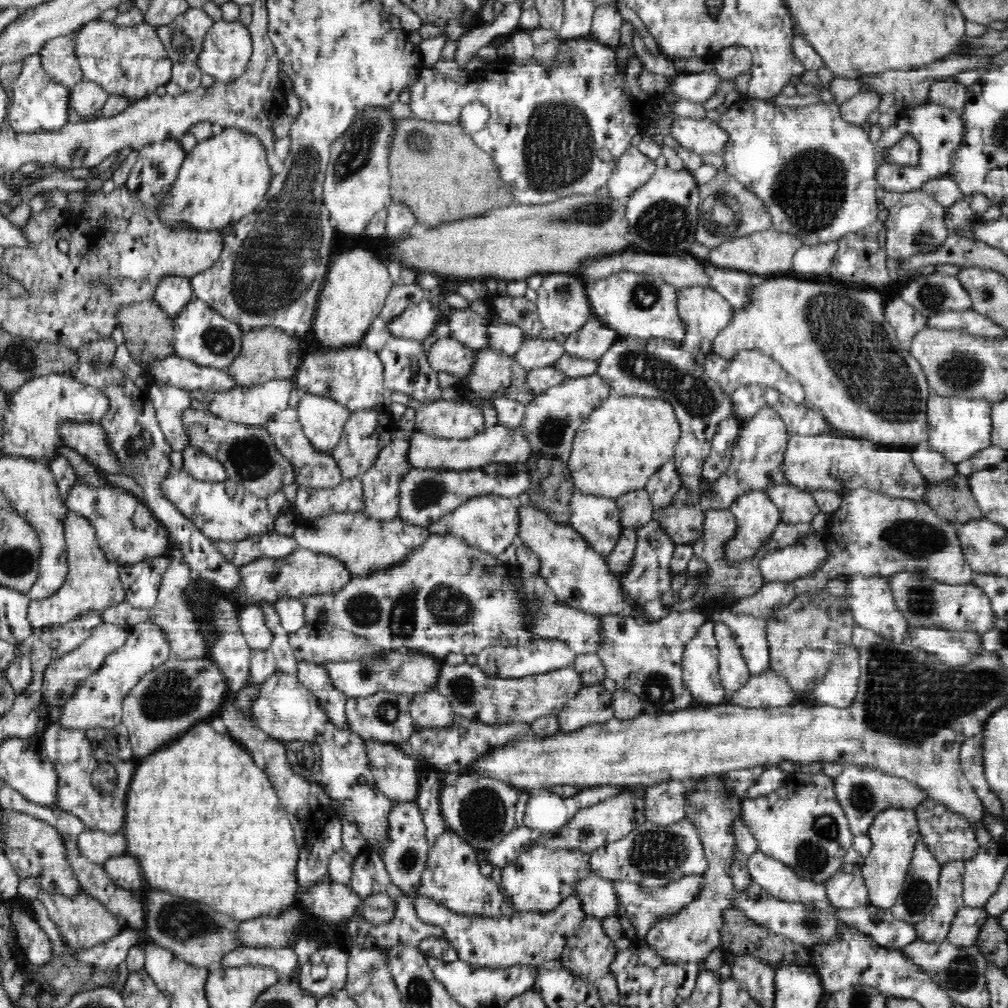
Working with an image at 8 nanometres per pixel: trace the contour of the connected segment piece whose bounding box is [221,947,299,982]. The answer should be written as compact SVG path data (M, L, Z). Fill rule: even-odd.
M239 947L232 950L222 961L221 967L240 967L254 965L274 968L280 976L280 982L292 982L297 971L298 956L289 947L248 948Z

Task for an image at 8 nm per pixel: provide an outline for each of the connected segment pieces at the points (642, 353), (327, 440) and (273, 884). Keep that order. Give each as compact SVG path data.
M620 337L599 358L596 375L608 383L610 392L617 395L660 397L675 408L680 425L680 438L675 447L673 462L677 467L681 485L693 494L689 505L700 511L704 482L702 467L710 456L719 422L733 416L731 397L726 396L722 388L708 377L704 367L696 363L694 355L680 349L678 344L668 339Z
M301 393L296 410L313 448L331 454L342 438L351 411L335 400L310 393Z
M203 720L196 722L184 736L180 736L180 740L172 742L168 748L164 748L152 756L146 756L135 768L136 772L134 772L135 775L127 792L125 823L122 833L127 840L126 854L138 859L146 882L152 888L168 890L174 896L182 896L188 900L216 906L218 910L226 912L228 916L232 916L238 922L254 920L258 916L278 916L284 911L288 912L288 908L294 908L299 904L299 881L296 876L299 848L294 840L294 831L292 831L292 816L282 806L267 772L256 766L250 753L240 748L240 744L228 735L219 734L210 723Z

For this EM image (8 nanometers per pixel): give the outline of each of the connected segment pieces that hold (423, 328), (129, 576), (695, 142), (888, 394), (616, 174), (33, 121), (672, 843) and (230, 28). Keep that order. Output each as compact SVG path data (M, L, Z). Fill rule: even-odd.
M425 298L389 321L387 327L390 334L396 338L422 341L436 328L441 315L444 316L443 324L445 324L446 312L448 309L441 312Z
M156 557L134 565L120 566L120 583L124 587L125 599L134 608L152 608L157 602L169 565L168 557Z
M676 116L669 133L679 144L696 154L721 154L728 144L728 133L710 119Z
M768 278L766 282L762 282L756 288L750 288L748 292L748 304L742 310L732 310L732 318L728 324L724 326L714 339L712 352L719 355L725 361L730 361L740 351L758 350L760 353L768 355L778 363L788 374L792 374L803 387L805 400L808 404L816 409L820 409L828 424L840 433L840 436L851 437L857 440L870 441L878 446L886 446L886 444L920 444L928 440L928 421L927 421L927 401L930 394L928 381L920 363L911 355L908 347L904 348L898 340L893 326L886 320L885 304L880 294L876 292L868 292L868 290L838 288L832 284L814 284L808 282L808 278L802 282L802 278Z
M628 147L617 159L608 178L607 187L612 199L627 199L634 190L650 180L656 169L654 160L645 156L638 147Z
M40 54L27 56L19 77L13 82L10 91L13 92L12 103L7 108L7 124L14 132L41 133L58 131L66 123L67 105L72 105L72 92L63 89L57 81L44 70Z
M689 818L668 825L644 822L624 838L615 840L588 853L588 864L596 875L612 880L638 882L648 888L666 886L684 876L702 875L710 866L699 833Z
M216 22L203 37L197 63L202 74L210 74L214 81L232 81L246 72L253 51L250 31L242 22Z

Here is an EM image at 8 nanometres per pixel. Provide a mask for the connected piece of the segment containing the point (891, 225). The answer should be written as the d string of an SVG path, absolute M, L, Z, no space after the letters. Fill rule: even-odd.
M921 189L901 193L900 202L887 209L886 244L887 258L899 263L916 252L930 252L938 248L948 238L948 228L944 222L946 209L940 206L932 196Z

